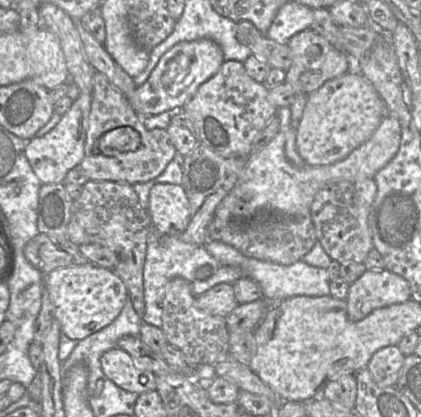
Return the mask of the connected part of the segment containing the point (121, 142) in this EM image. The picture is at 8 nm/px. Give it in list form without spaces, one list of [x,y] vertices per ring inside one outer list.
[[[42,3],[37,9],[42,20],[42,27],[55,34],[60,42],[69,73],[69,82],[75,84],[79,89],[79,96],[72,105],[84,94],[91,95],[91,110],[84,144],[84,158],[79,164],[79,168],[83,171],[87,180],[113,181],[135,185],[148,182],[159,176],[178,155],[167,130],[147,129],[143,124],[144,118],[139,116],[131,107],[126,94],[112,84],[105,74],[92,68],[84,53],[76,20],[51,3]]]

